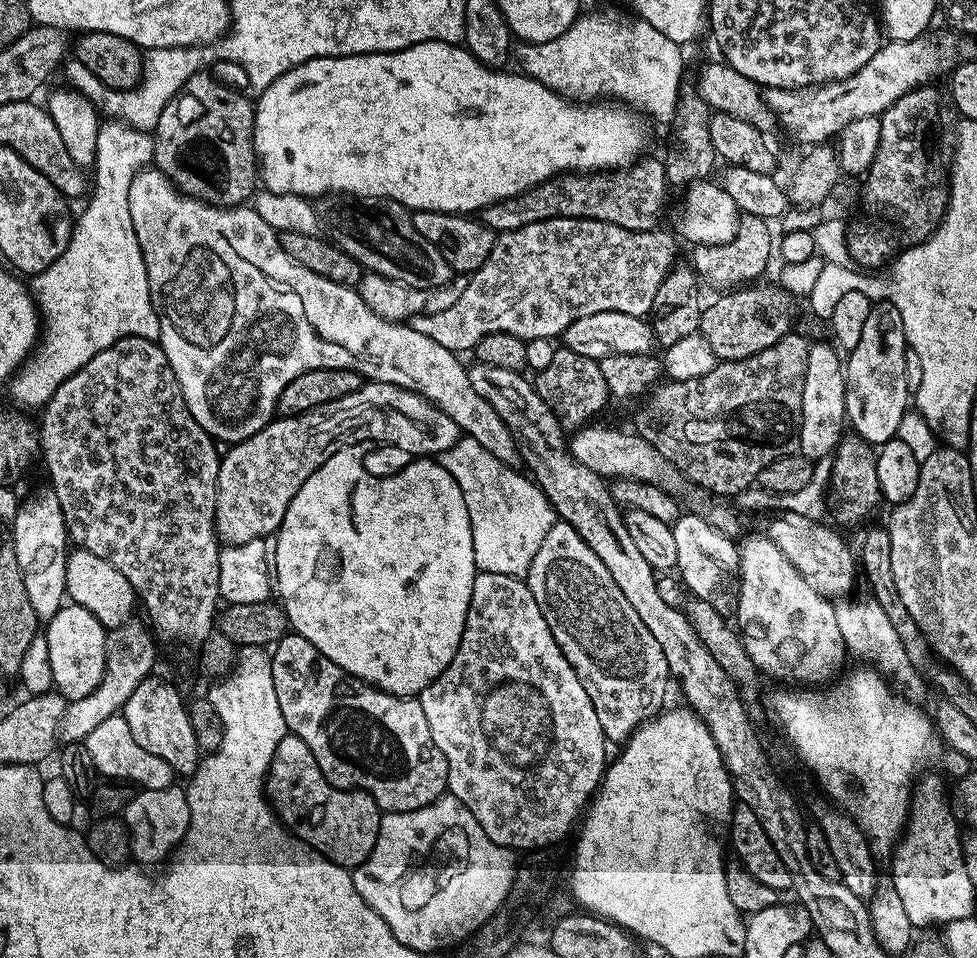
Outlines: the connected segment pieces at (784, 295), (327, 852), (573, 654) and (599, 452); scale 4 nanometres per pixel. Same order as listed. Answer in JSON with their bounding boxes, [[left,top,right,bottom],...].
[[699,286,793,361],[266,734,382,870],[526,524,670,741],[568,426,685,490]]

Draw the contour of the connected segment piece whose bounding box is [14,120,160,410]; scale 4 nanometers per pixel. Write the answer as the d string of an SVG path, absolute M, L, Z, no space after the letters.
M106 120L103 121L99 128L98 144L95 147L95 162L92 167L92 195L94 198L89 202L88 206L83 210L82 214L77 215L72 227L70 242L67 244L66 250L58 256L46 268L46 270L37 273L31 277L30 291L32 299L36 302L36 307L42 317L42 335L32 353L23 364L20 365L15 377L16 384L16 400L21 409L28 408L43 409L48 400L54 394L54 390L58 390L58 386L62 386L62 382L66 382L66 378L70 378L70 374L74 374L78 370L82 370L82 366L86 366L86 362L90 362L90 358L94 358L94 354L98 354L102 350L106 350L106 346L114 346L114 342L118 342L127 336L141 336L147 340L159 341L160 338L160 319L156 313L156 308L152 304L152 295L150 294L150 278L146 274L145 259L142 258L141 244L138 242L138 236L134 231L134 224L130 215L130 185L134 182L137 173L146 167L149 167L155 156L153 154L153 135L143 129L132 128L120 121Z

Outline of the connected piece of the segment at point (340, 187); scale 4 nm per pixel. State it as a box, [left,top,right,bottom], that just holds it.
[252,40,645,214]

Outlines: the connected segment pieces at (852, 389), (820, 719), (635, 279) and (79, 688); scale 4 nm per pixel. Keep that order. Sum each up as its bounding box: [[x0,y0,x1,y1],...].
[[844,303,910,446],[772,667,934,857],[410,218,677,354],[46,602,108,702]]

